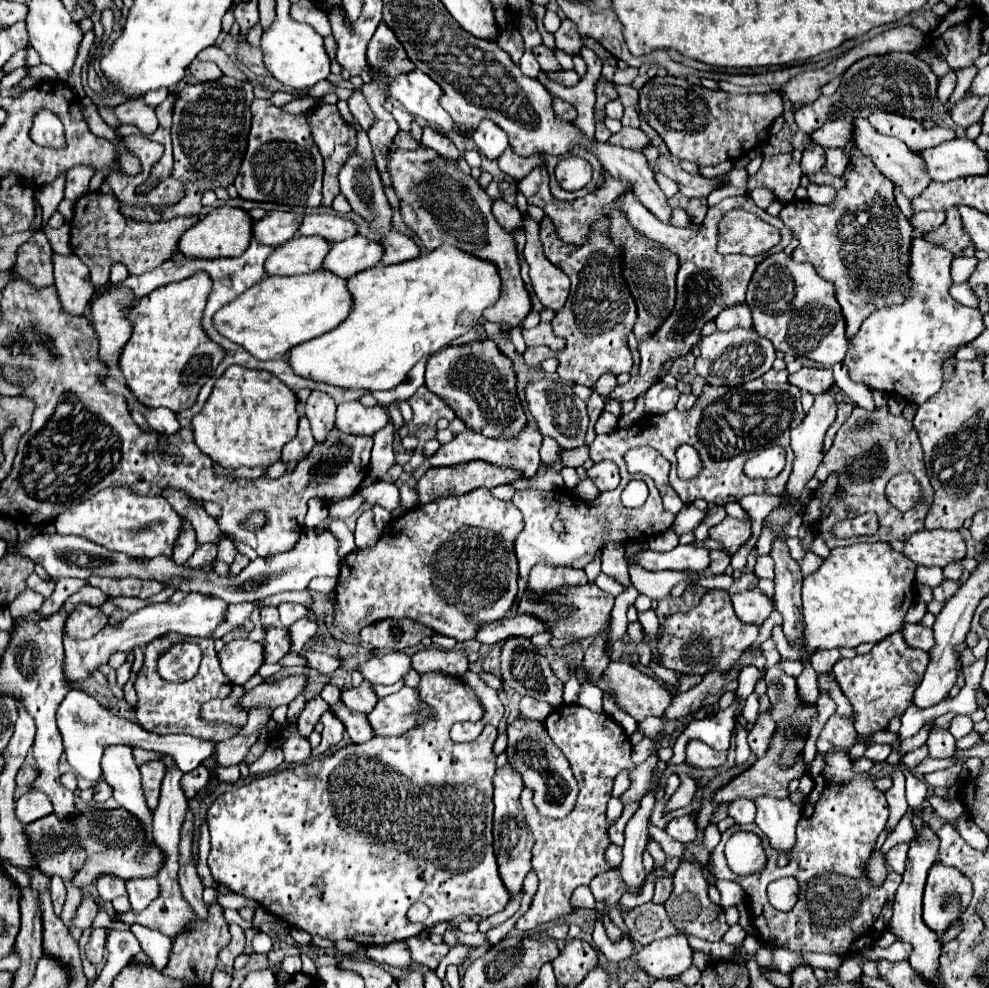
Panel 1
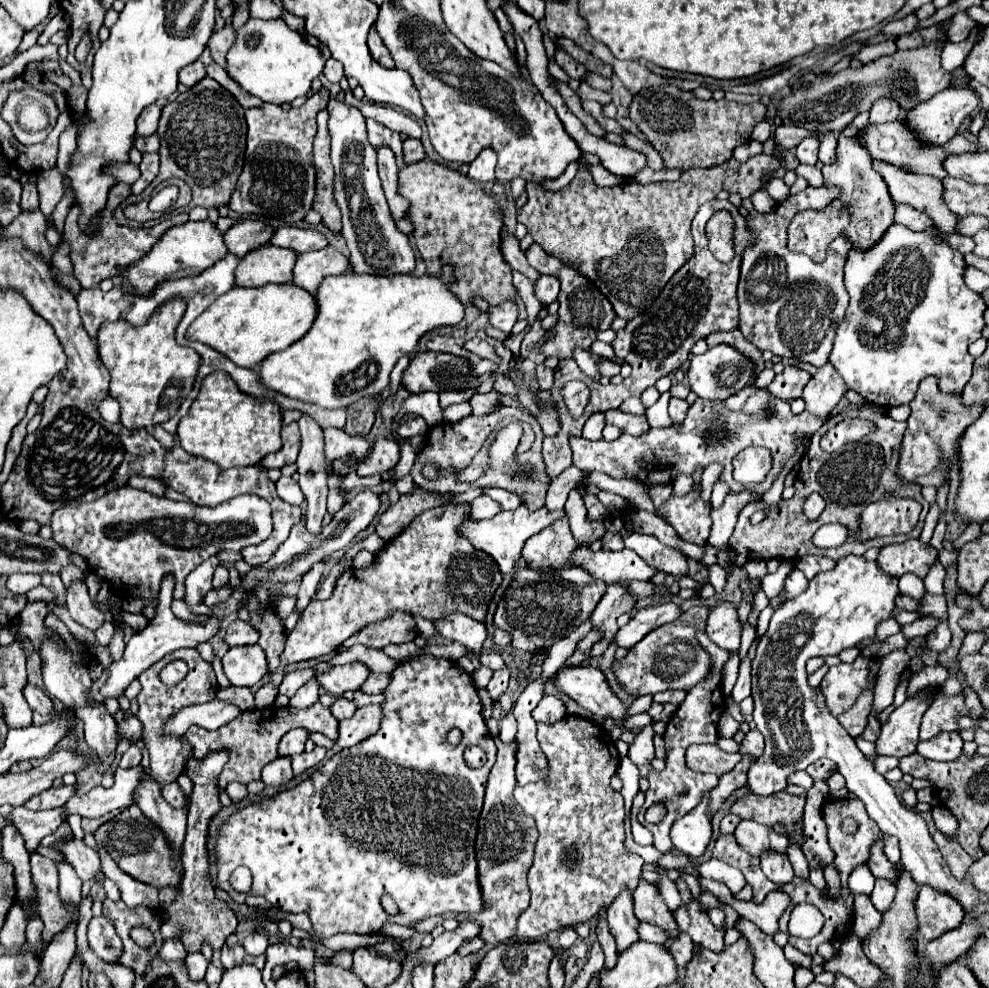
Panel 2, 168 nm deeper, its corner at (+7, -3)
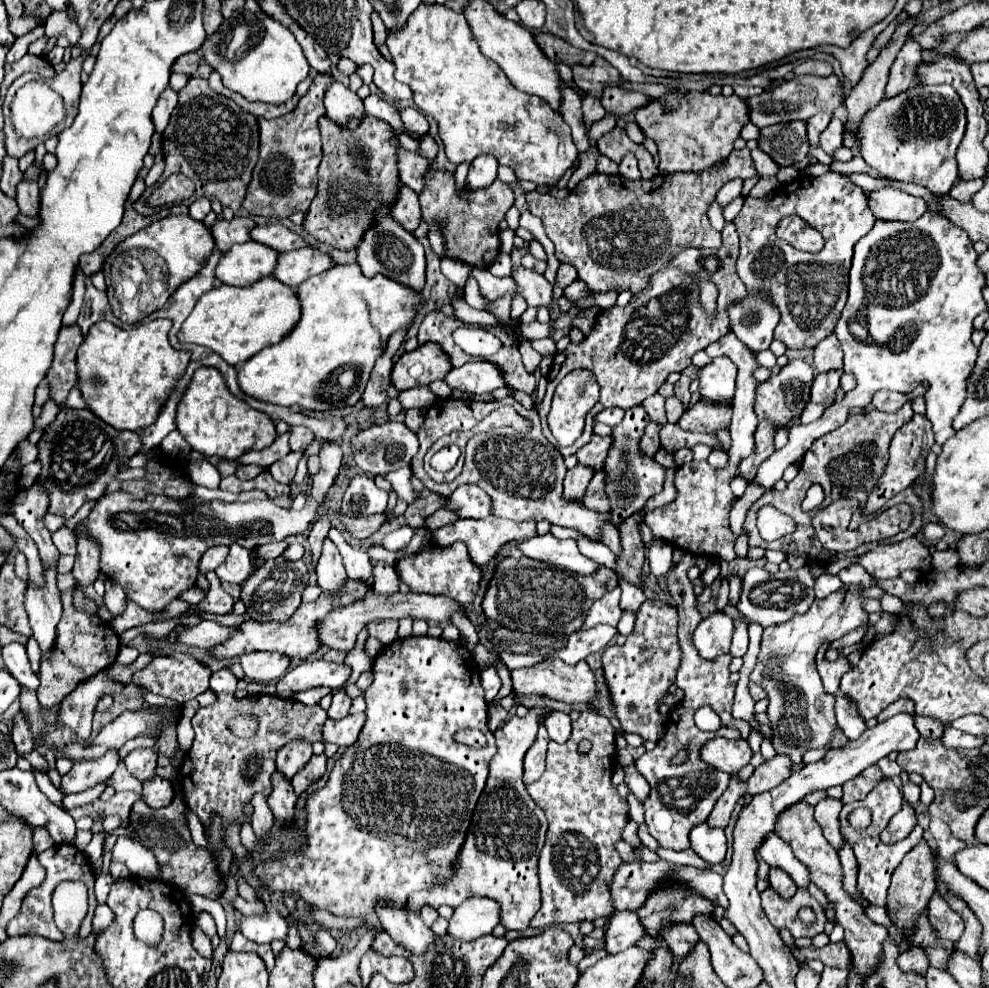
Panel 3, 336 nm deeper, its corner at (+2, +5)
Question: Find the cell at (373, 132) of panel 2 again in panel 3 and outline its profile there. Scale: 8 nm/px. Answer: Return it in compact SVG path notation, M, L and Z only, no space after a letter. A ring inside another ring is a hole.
M402 148L398 156L398 166L400 166L400 182L412 188L416 194L420 194L424 176L426 172L430 172L430 160Z

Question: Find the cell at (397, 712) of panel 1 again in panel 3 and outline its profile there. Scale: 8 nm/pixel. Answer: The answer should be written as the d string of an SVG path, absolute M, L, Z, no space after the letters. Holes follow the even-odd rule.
M366 714L346 716L342 720L326 720L326 724L322 728L322 744L332 742L342 748L352 746L364 726L364 720L366 720Z

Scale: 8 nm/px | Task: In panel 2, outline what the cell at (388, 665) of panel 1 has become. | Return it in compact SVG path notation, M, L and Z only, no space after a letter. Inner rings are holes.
M351 662L345 666L333 666L329 672L317 676L319 684L333 696L341 696L347 690L359 690L369 676L369 668L363 662Z

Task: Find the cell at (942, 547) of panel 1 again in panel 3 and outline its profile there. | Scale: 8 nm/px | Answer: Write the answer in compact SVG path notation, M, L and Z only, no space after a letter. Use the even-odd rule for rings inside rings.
M906 538L896 544L880 544L858 558L858 564L874 578L896 578L904 570L924 570L930 566L928 548L916 538Z

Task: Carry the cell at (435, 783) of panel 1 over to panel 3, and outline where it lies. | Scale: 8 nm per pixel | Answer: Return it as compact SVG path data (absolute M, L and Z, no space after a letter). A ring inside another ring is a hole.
M430 636L398 638L392 644L384 646L380 650L380 654L374 658L372 674L374 674L374 682L362 694L364 700L366 700L366 724L364 724L356 744L346 748L346 752L336 760L328 784L322 790L318 790L316 794L312 794L306 802L308 846L304 846L304 850L300 854L288 854L284 860L274 860L274 862L256 866L256 876L270 890L274 890L274 892L280 890L284 894L300 896L308 904L312 904L314 908L328 910L334 916L354 916L354 918L364 918L366 922L370 918L370 924L374 924L374 918L376 918L374 906L376 906L378 900L384 900L384 902L388 900L392 906L402 906L402 904L406 904L406 898L408 898L410 892L430 890L430 888L434 888L436 880L450 876L452 862L456 860L456 856L462 848L462 842L466 838L466 830L468 830L470 820L472 820L474 806L476 806L478 796L484 790L484 784L486 784L486 778L488 778L488 762L492 760L492 756L496 752L494 734L486 726L488 704L484 700L484 688L480 686L480 670L474 662L472 654L462 644L448 642L444 638L430 638ZM464 728L478 728L480 732L484 732L488 746L478 750L478 748L470 748L470 746L464 746L464 744L456 744L452 736L454 736L454 732L464 730Z

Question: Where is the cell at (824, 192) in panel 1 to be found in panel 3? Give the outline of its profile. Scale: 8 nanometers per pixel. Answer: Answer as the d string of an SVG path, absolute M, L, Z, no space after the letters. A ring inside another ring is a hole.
M826 172L822 176L804 176L786 184L780 194L772 198L748 196L742 210L734 218L740 234L738 276L748 290L766 288L772 294L782 318L776 326L774 338L784 342L790 350L814 348L836 326L848 296L848 270L854 254L854 244L866 236L876 218L868 210L866 194L854 186L846 176ZM796 214L818 230L826 244L822 252L800 252L776 238L776 224L784 216Z

